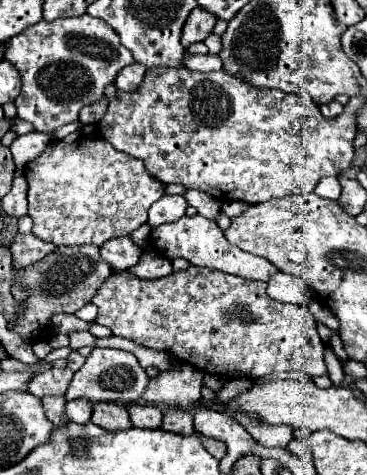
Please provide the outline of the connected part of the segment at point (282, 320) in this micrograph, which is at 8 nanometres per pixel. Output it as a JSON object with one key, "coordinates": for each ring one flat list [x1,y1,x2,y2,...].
{"coordinates":[[189,266,183,272,171,272,161,280,141,280,133,274,113,272,111,278,93,296,93,304,99,308,95,322,107,326,115,336,129,338,141,346,153,350,171,352,177,360,195,366,207,374,219,374,233,378,261,378,267,374,303,370,309,376,327,376,325,366,325,344,315,330,315,318,305,306,283,304,271,300,265,294,267,282,247,280,241,276,217,272,211,268]]}

